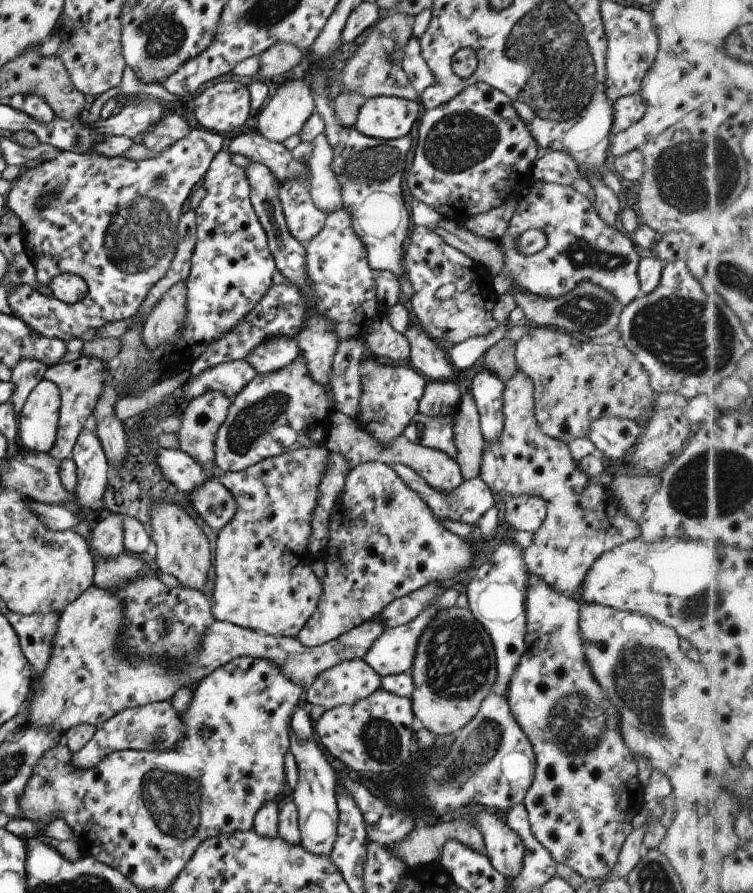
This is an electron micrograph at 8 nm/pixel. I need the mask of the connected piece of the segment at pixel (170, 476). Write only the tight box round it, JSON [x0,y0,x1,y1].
[157,446,211,492]

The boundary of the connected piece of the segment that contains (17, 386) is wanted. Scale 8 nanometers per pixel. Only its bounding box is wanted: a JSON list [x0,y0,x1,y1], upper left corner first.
[10,358,47,418]

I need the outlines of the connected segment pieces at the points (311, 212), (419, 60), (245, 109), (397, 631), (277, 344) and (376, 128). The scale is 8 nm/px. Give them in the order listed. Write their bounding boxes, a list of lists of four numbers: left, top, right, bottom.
[[279,170,328,244],[402,36,434,94],[191,81,253,134],[363,586,458,677],[244,334,300,374],[355,97,420,141]]

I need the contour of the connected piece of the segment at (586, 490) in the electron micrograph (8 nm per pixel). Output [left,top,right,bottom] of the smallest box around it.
[479,370,641,597]

